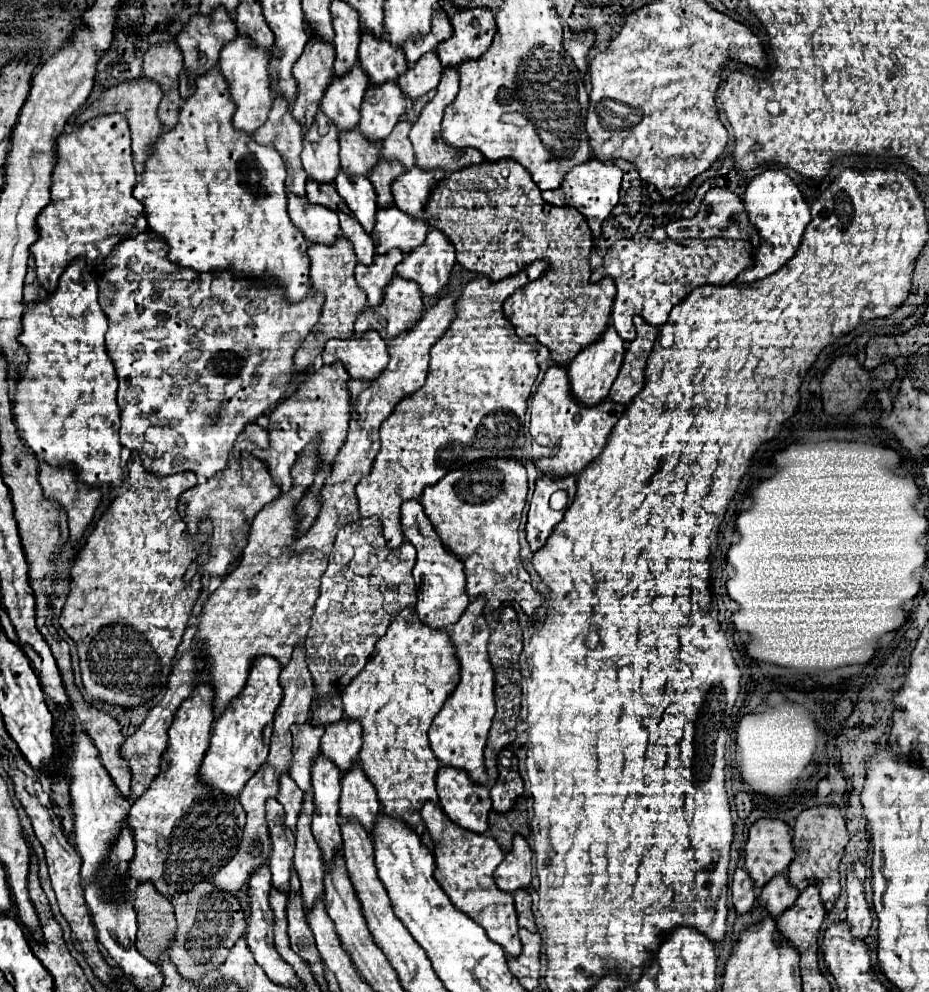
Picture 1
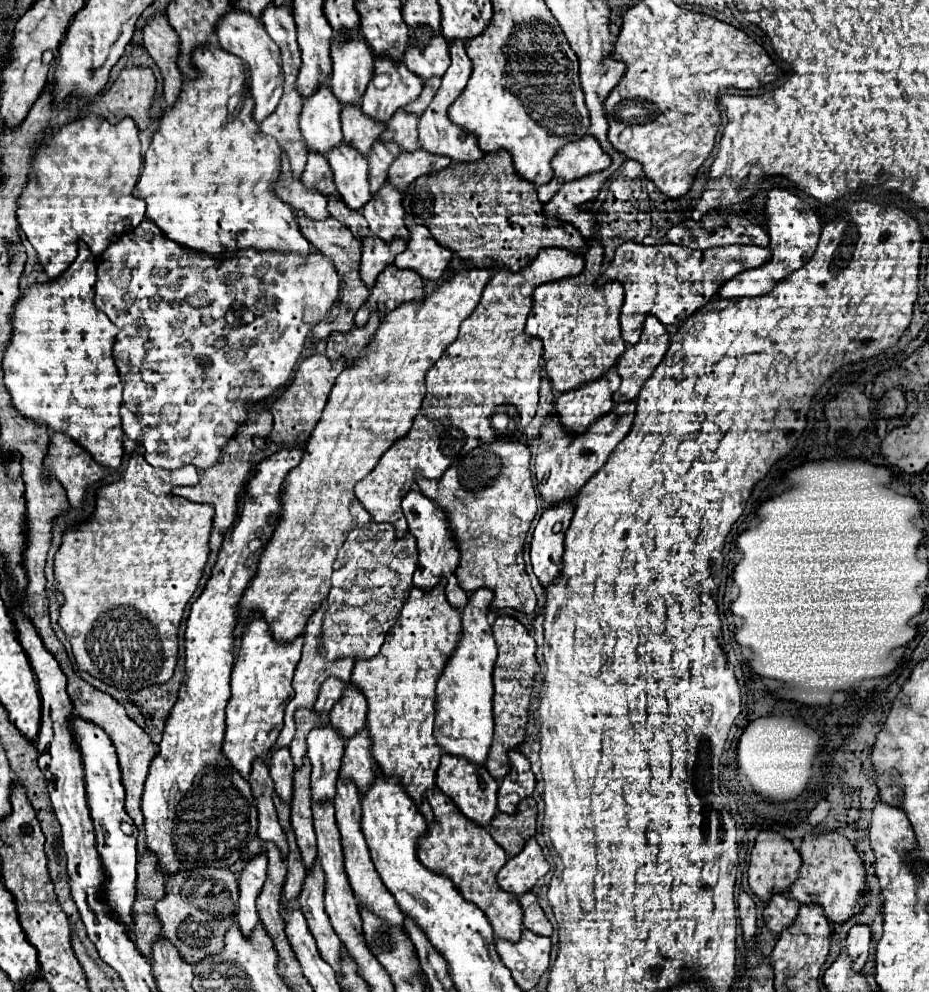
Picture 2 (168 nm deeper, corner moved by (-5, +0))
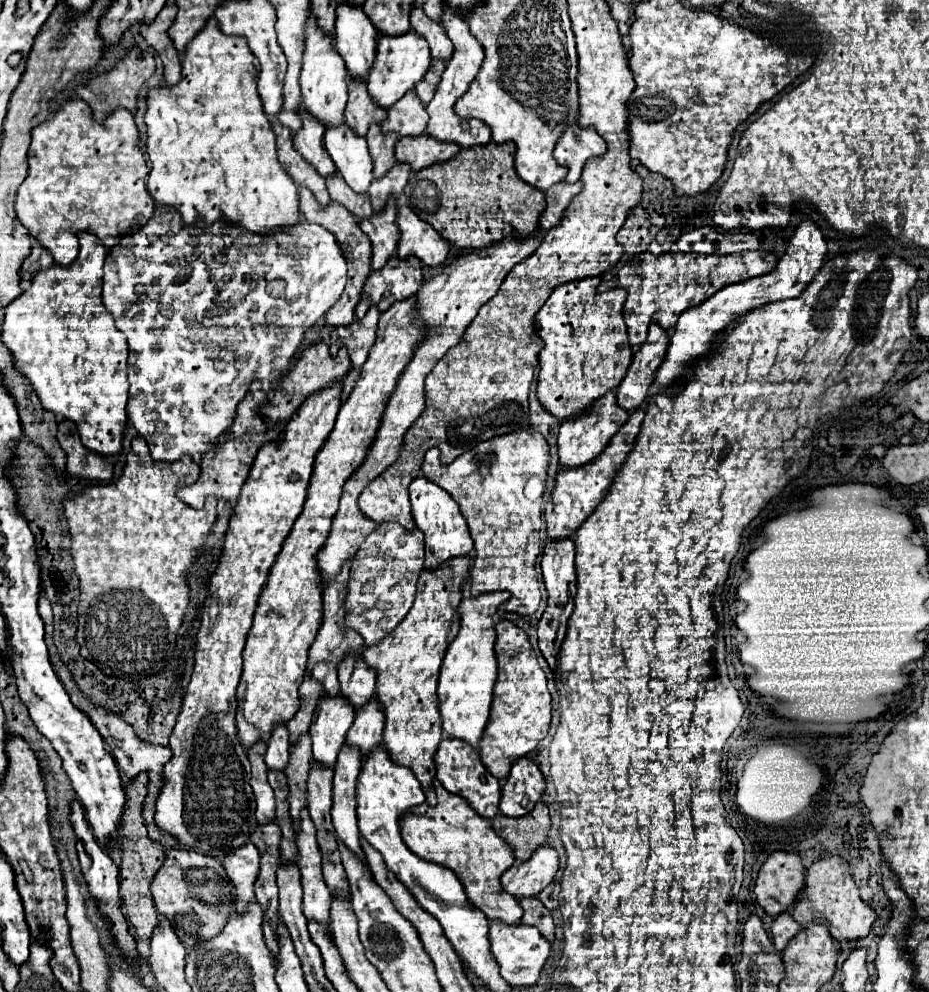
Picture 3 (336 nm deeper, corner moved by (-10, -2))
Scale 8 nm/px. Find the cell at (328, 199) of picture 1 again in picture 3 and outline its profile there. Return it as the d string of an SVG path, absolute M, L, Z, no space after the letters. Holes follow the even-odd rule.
M299 109L299 115L303 117L303 125L299 129L299 133L293 137L295 149L323 175L329 177L335 173L335 165L329 157L329 153L323 149L323 125L319 125L319 121L311 121L311 117L307 117L307 113L303 113L303 109Z

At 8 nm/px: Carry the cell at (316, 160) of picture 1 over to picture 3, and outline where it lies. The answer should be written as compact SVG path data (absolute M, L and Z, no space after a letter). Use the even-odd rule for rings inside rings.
M311 7L307 15L307 45L303 51L301 95L303 95L303 107L323 125L329 127L343 123L343 111L347 103L347 69L339 53L335 53L333 37L329 33L323 33L323 29L315 25L315 17L311 17Z

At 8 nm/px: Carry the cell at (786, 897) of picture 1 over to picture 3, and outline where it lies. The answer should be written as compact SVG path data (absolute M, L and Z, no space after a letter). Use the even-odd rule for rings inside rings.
M781 913L775 917L773 927L771 927L771 935L773 935L773 943L777 947L777 951L783 951L787 947L787 943L799 933L801 925L797 925L797 921L793 921L791 913Z

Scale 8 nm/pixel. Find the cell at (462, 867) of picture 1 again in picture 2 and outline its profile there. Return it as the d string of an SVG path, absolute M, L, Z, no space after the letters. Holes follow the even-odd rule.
M438 787L428 791L428 799L434 811L434 823L428 827L428 833L418 845L418 859L430 871L450 877L462 897L484 911L498 939L518 941L522 933L522 907L516 895L506 893L496 883L496 873L508 861L506 851L498 847L484 827L466 819Z

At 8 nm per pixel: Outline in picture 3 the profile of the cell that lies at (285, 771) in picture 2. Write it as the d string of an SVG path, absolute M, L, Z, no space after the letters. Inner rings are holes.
M277 725L271 731L271 739L267 741L267 753L265 753L265 763L269 769L283 771L289 761L289 733L285 725Z

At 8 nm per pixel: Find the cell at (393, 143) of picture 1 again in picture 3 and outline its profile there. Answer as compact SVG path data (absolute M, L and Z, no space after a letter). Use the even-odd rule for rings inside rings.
M415 89L407 91L391 109L387 109L387 119L381 123L383 133L395 131L399 135L423 135L427 127L429 115L419 97L415 97Z

